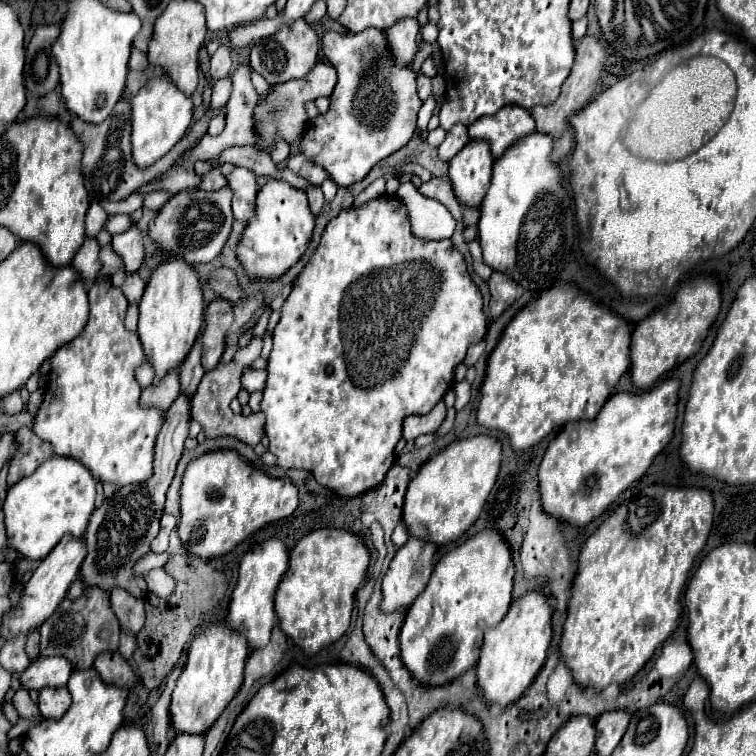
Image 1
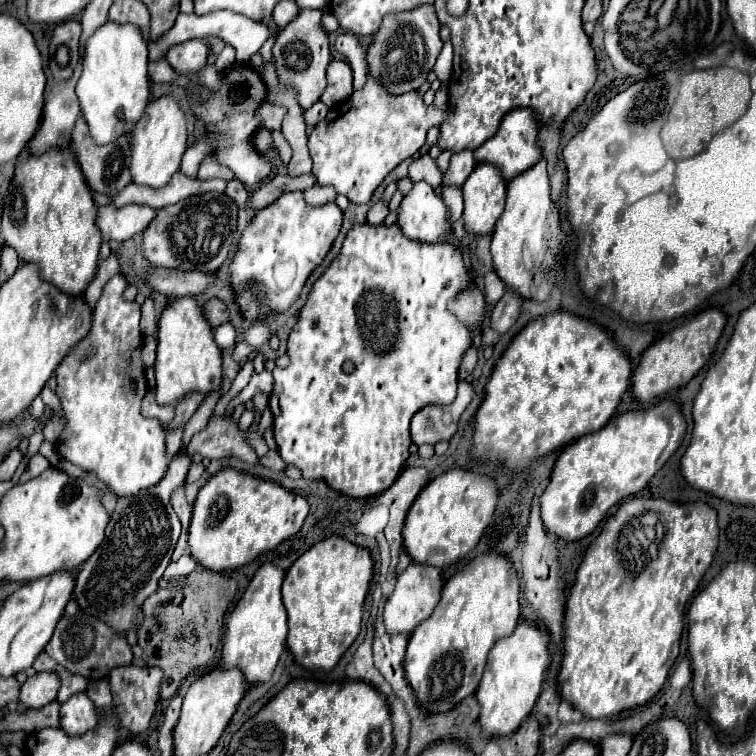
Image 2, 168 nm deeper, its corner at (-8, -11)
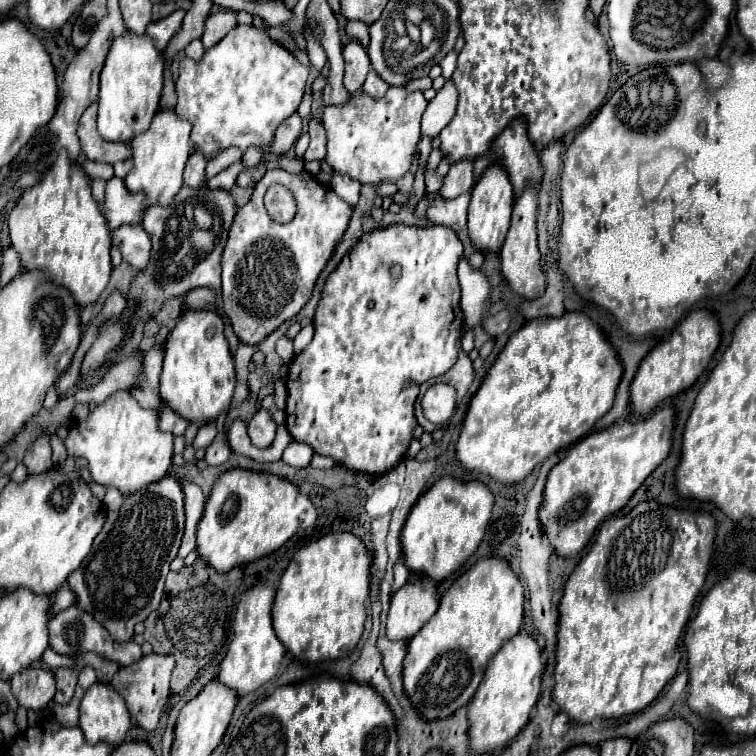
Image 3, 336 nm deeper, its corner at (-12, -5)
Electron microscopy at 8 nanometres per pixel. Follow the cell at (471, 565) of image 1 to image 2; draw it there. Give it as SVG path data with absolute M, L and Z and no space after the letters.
M496 552L480 554L474 560L470 560L460 572L456 572L444 584L440 604L434 608L432 616L412 632L408 642L404 672L406 672L406 680L416 692L420 706L426 708L428 712L448 712L466 696L474 694L482 678L490 648L494 646L496 640L510 636L518 620L520 620L520 586L518 586L516 568L508 556Z

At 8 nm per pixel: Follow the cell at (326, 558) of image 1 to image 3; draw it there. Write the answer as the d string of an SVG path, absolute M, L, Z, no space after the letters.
M338 532L338 534L328 534L304 548L300 548L288 568L284 570L278 590L276 590L276 600L274 600L274 616L272 624L276 630L276 636L282 640L286 650L300 662L308 664L318 664L318 662L328 662L328 660L338 660L348 656L354 646L358 644L362 630L364 630L364 620L366 620L366 598L368 598L368 586L370 586L370 564L372 556L366 550L364 542L354 536L352 532Z

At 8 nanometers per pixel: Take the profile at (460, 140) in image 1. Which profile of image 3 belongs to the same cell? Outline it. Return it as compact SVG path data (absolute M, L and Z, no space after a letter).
M462 160L450 166L450 172L444 176L440 194L444 198L456 198L464 192L470 192L474 186L474 176L472 176L472 162Z

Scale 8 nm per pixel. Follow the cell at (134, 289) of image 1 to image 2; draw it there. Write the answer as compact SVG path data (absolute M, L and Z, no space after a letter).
M146 298L142 304L142 318L140 318L140 328L142 334L154 334L156 332L156 312L154 312L154 304L152 298Z

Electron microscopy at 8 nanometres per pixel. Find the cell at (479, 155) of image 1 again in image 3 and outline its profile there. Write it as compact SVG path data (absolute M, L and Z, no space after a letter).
M494 164L482 174L482 178L472 188L472 202L470 202L470 210L468 210L468 234L470 234L472 246L476 250L490 252L490 254L500 252L508 226L510 226L512 206L514 206L514 192L512 192L508 174L502 166Z

